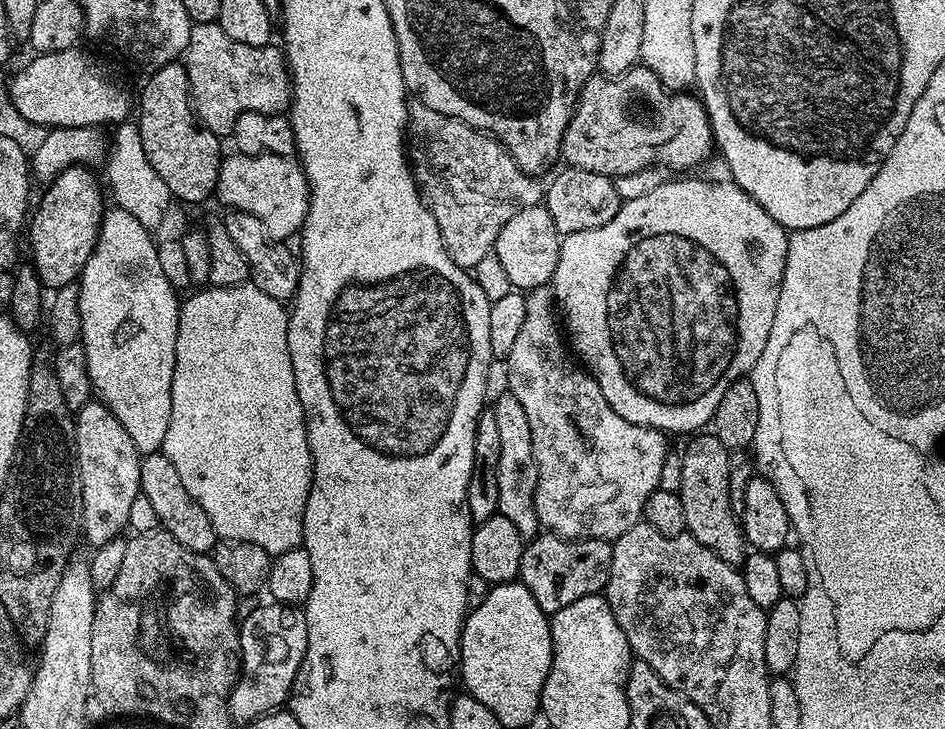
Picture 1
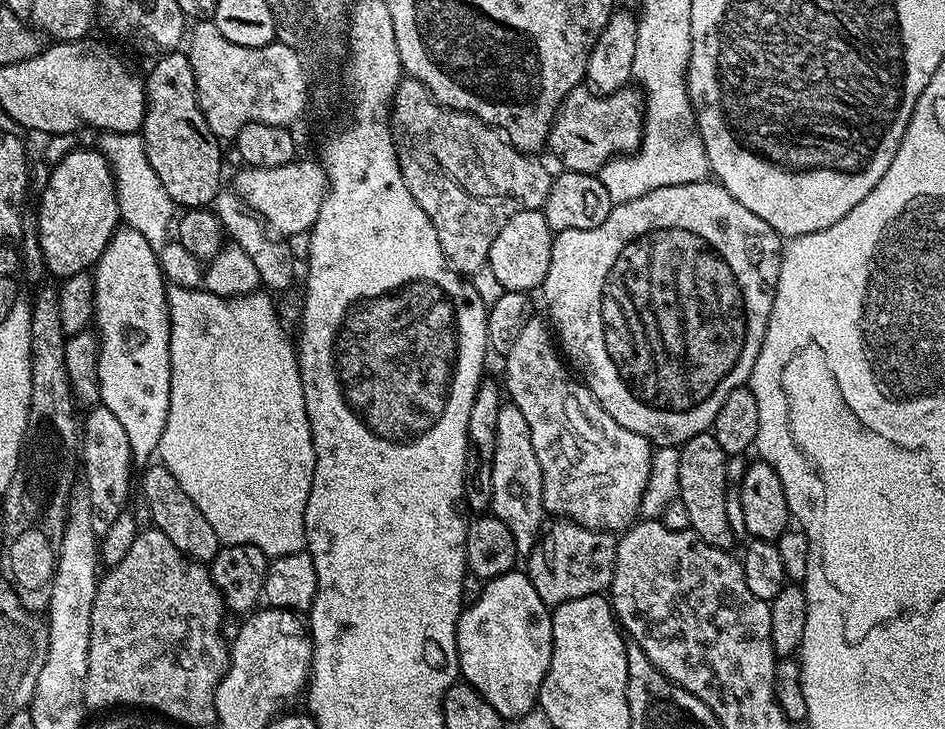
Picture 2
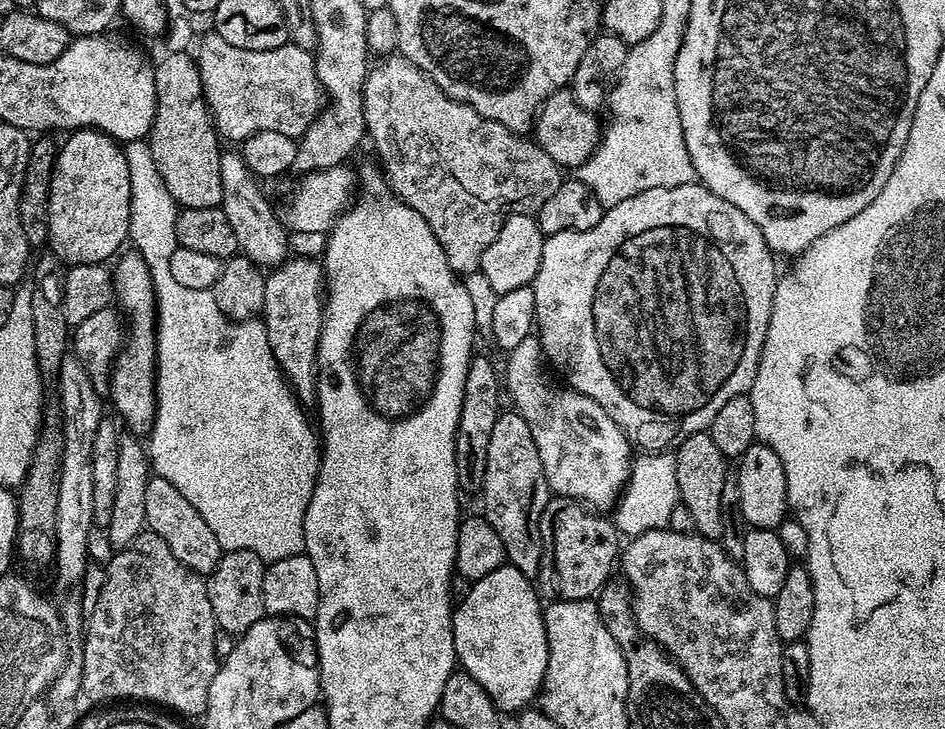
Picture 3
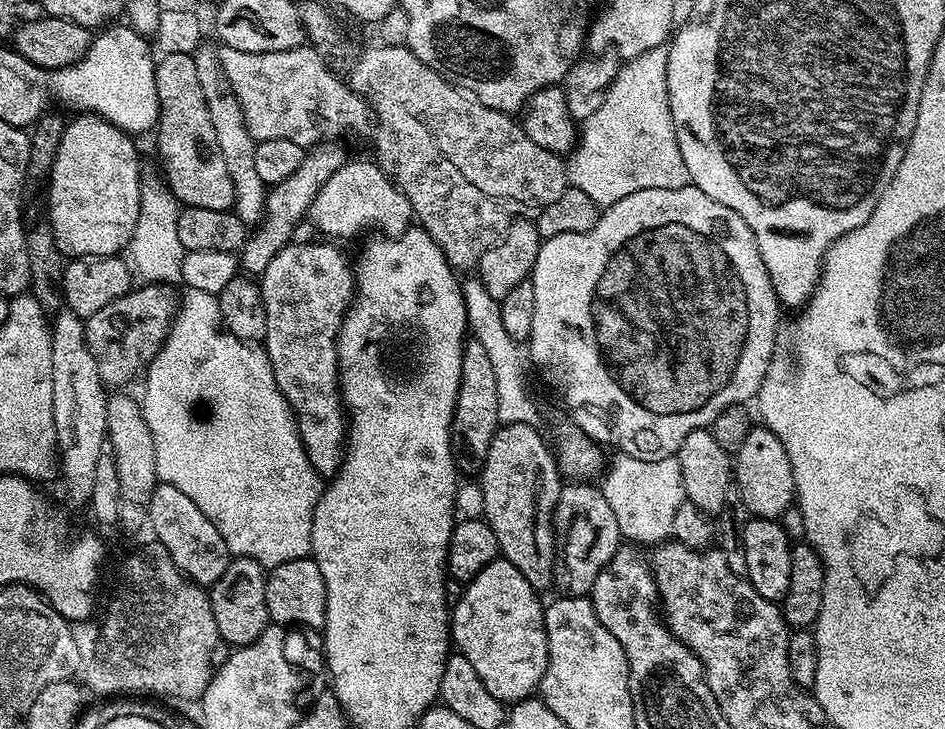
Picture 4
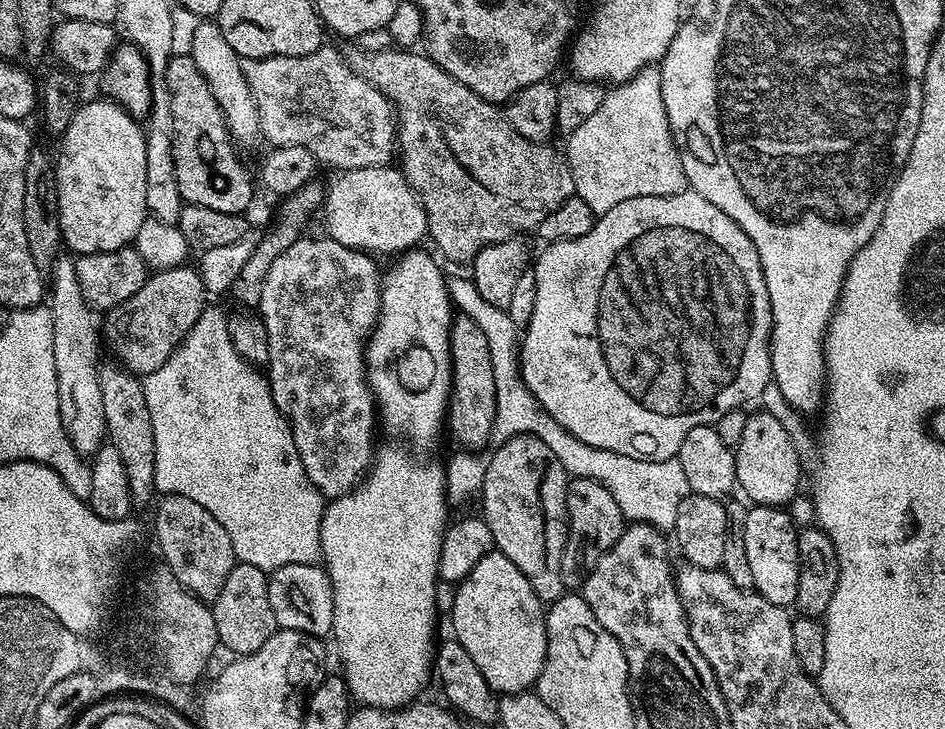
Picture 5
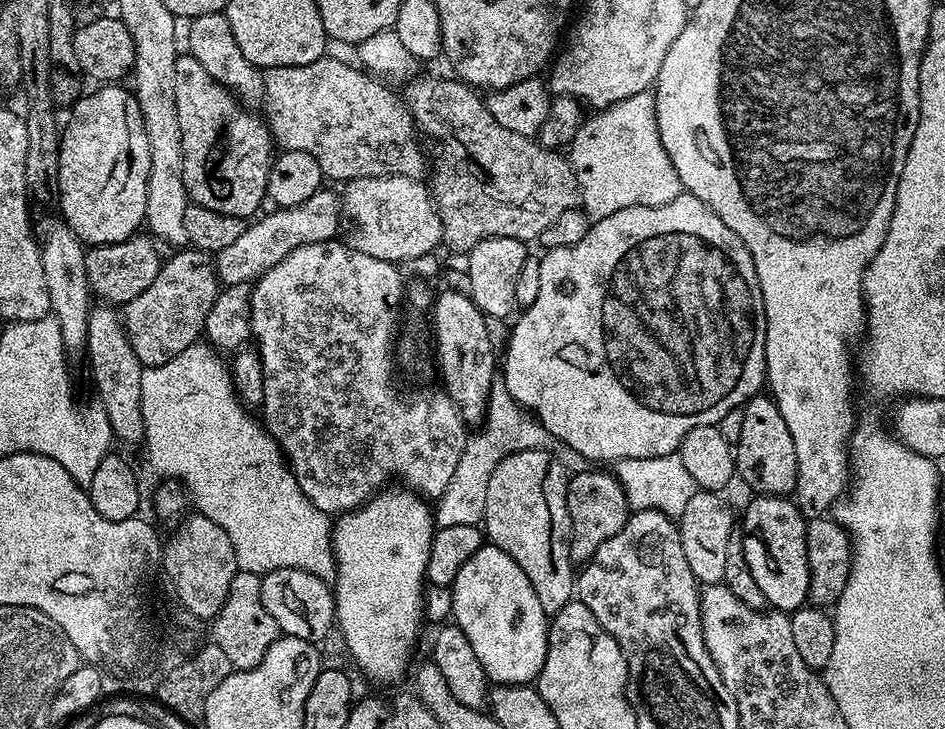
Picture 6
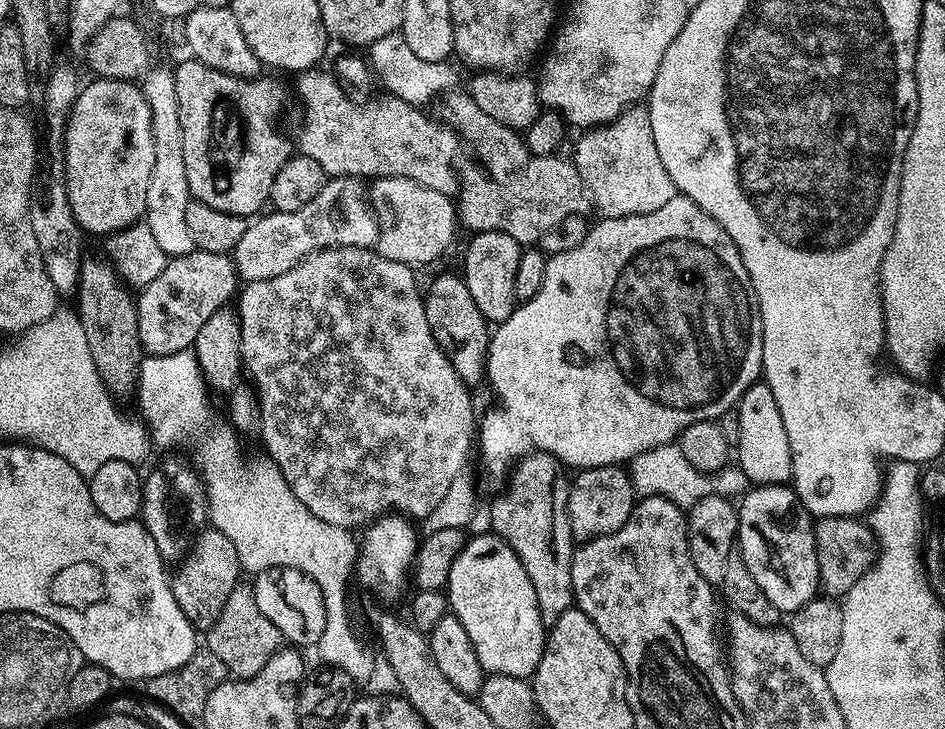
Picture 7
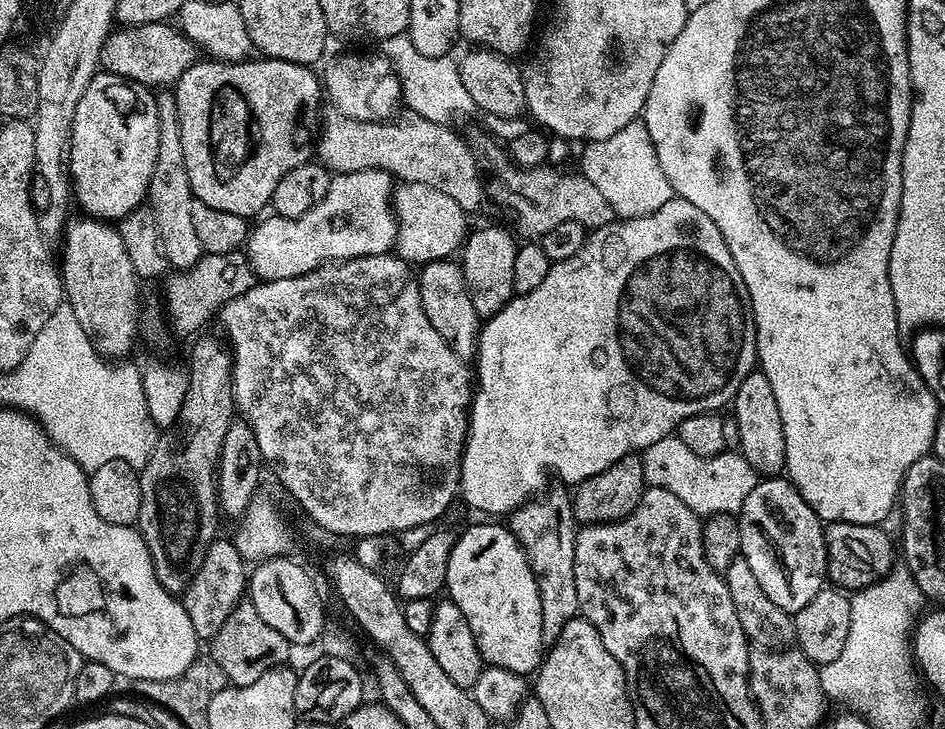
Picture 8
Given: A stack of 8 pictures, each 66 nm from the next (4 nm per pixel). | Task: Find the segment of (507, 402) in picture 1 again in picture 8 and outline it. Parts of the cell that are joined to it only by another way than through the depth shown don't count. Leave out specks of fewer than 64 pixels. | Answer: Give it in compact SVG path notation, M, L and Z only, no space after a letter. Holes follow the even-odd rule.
M549 487L543 494L527 500L521 508L515 508L510 514L514 538L518 538L538 582L538 594L542 598L542 638L548 646L556 641L562 626L573 620L580 610L578 594L574 590L574 542L578 521L572 512L569 489L555 487Z

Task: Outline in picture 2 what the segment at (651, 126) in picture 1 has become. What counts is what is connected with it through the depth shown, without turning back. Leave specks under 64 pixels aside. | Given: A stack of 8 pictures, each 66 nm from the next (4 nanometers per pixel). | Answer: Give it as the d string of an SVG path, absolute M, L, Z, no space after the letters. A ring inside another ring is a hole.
M581 86L570 90L561 102L548 135L547 147L552 148L567 171L596 174L602 165L617 159L618 154L637 151L642 137L644 97L635 87L625 86L609 96L598 96L591 88Z

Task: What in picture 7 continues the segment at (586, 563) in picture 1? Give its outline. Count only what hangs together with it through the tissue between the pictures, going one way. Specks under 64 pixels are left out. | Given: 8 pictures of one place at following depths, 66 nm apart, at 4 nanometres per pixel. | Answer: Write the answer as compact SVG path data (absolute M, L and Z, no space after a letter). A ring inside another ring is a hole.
M607 464L577 471L568 486L568 521L573 541L583 542L602 534L614 534L614 530L621 528L626 518L630 518L637 503L638 497L627 467Z

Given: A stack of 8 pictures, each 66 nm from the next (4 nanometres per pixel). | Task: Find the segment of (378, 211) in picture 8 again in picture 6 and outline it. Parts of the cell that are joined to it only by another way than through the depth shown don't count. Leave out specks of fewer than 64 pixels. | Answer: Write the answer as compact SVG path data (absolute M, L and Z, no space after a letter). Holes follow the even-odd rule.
M321 190L315 192L304 204L293 208L276 208L269 216L263 216L249 223L242 238L237 238L232 245L226 246L226 250L215 253L214 267L221 285L255 282L266 270L282 262L286 254L298 250L298 246L337 239L341 235L342 200L337 193L335 196L332 192Z

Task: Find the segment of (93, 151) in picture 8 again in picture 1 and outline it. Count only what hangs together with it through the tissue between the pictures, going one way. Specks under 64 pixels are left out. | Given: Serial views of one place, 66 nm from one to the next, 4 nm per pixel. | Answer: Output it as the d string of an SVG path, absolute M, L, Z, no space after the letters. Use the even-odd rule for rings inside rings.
M80 166L72 167L49 183L43 189L45 192L44 197L40 200L40 205L37 208L35 205L34 211L27 221L26 240L28 236L28 244L32 247L30 263L36 269L36 274L45 289L55 290L67 284L76 284L80 278L80 271L86 266L86 258L90 258L96 245L96 236L100 232L100 217L102 215L100 208L102 184L101 181L99 184L88 172L90 171Z

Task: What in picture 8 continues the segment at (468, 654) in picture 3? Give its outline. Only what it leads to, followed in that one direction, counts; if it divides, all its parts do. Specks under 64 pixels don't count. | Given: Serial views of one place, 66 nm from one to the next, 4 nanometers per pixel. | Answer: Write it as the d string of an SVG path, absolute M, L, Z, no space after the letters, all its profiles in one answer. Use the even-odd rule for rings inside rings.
M500 522L484 523L488 524L472 524L464 533L456 536L456 545L450 550L450 562L446 566L446 596L456 603L462 614L466 614L466 622L470 622L470 630L474 630L474 642L485 665L514 670L518 675L527 677L539 669L540 661L546 655L538 582L511 527L504 525L503 528Z

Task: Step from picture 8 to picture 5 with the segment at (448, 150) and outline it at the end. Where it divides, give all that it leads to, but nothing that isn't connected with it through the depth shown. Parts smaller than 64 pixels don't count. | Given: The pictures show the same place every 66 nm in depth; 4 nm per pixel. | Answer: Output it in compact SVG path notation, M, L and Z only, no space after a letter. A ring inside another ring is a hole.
M328 47L298 58L240 61L258 106L261 137L278 148L302 146L337 173L391 165L398 152L391 100L344 61L339 47Z

